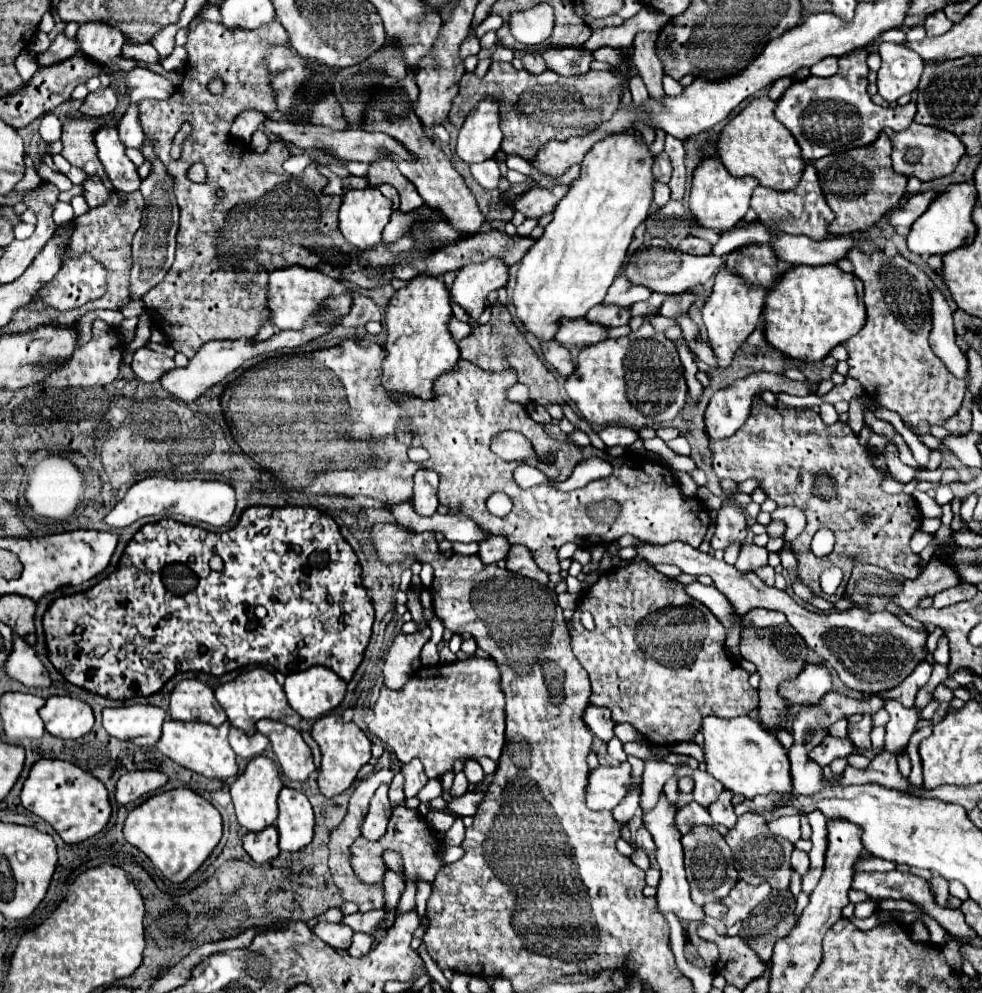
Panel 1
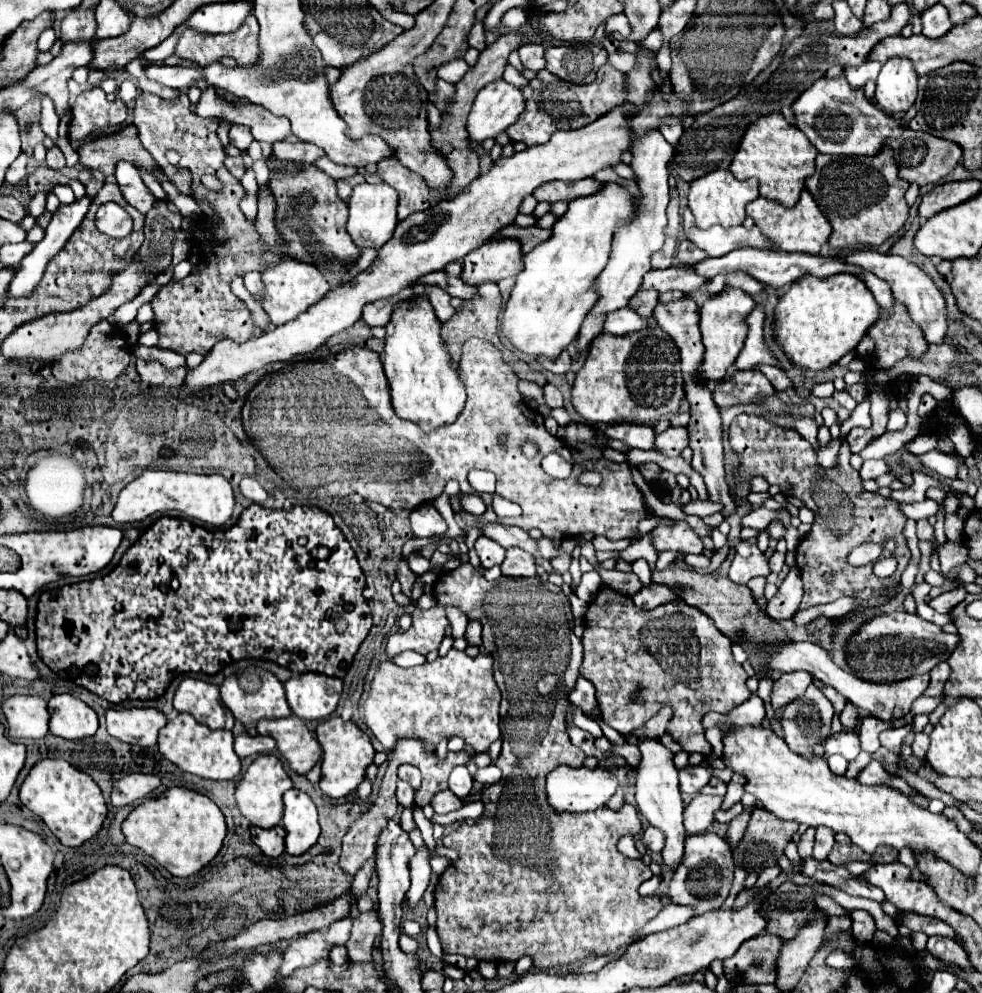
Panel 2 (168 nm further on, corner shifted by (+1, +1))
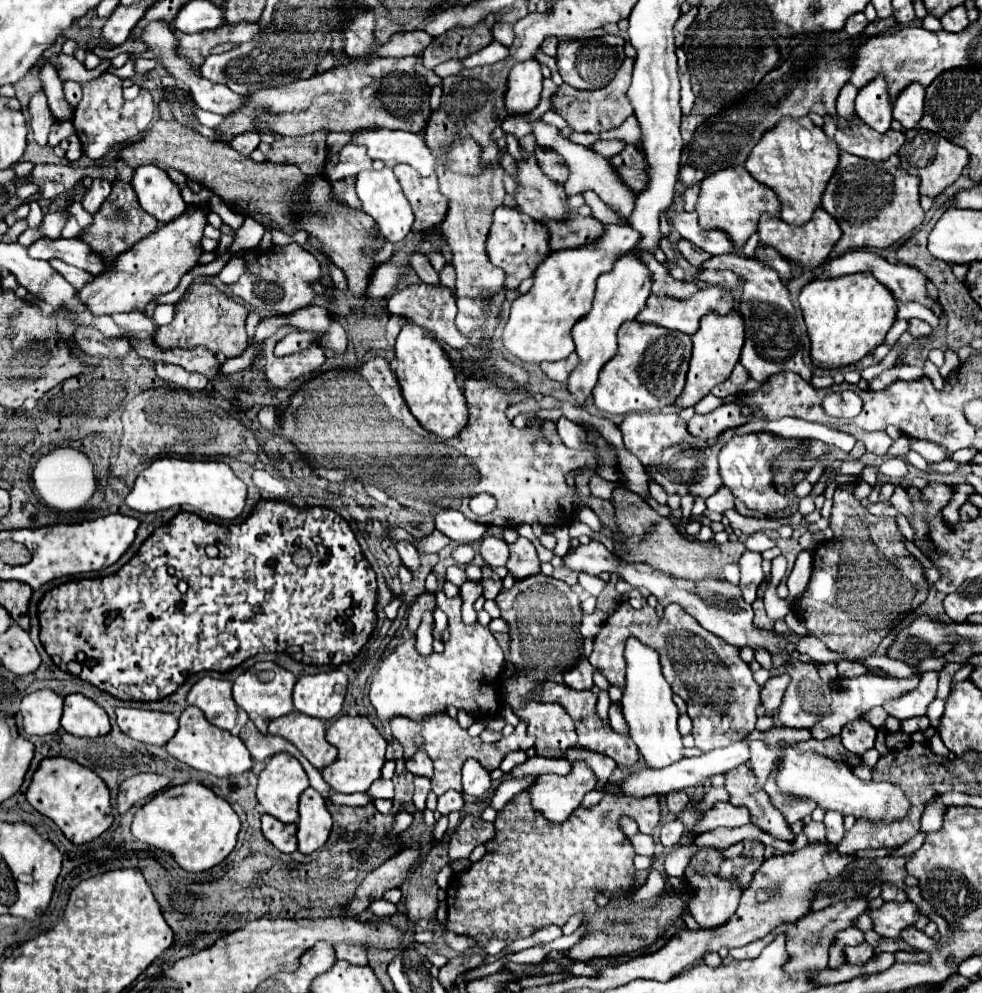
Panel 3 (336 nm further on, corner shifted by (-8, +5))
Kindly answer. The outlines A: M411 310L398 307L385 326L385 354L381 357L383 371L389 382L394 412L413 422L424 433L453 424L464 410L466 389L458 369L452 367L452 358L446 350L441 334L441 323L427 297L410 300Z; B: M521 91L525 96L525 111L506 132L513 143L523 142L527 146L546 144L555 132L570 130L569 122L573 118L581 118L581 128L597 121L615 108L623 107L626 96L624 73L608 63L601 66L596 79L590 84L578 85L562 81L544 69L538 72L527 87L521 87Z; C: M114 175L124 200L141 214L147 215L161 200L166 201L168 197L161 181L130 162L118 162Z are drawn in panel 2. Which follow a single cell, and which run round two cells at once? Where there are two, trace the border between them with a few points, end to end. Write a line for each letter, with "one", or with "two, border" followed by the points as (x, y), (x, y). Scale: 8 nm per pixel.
A: one
B: one
C: two, border (140, 169), (140, 176), (144, 183), (160, 200)

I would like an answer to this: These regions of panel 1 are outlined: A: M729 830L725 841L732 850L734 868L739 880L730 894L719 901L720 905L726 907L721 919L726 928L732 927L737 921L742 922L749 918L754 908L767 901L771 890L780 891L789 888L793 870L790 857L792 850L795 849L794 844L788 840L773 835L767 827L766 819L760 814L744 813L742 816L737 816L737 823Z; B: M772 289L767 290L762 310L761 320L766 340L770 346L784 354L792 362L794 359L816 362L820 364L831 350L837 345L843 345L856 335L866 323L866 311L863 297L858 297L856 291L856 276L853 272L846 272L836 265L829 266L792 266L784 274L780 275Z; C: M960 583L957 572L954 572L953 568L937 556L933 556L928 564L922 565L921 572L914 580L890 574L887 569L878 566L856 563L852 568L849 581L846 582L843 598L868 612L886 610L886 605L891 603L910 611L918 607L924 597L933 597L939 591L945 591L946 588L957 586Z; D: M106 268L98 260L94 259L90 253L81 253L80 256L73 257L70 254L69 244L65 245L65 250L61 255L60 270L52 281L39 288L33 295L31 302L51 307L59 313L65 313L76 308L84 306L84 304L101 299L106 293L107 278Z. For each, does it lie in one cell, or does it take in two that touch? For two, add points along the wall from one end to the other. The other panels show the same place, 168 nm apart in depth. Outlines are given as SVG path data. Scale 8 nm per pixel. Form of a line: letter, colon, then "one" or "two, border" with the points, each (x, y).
A: two, border (739, 880), (752, 885), (765, 883), (771, 889)
B: one
C: one
D: one

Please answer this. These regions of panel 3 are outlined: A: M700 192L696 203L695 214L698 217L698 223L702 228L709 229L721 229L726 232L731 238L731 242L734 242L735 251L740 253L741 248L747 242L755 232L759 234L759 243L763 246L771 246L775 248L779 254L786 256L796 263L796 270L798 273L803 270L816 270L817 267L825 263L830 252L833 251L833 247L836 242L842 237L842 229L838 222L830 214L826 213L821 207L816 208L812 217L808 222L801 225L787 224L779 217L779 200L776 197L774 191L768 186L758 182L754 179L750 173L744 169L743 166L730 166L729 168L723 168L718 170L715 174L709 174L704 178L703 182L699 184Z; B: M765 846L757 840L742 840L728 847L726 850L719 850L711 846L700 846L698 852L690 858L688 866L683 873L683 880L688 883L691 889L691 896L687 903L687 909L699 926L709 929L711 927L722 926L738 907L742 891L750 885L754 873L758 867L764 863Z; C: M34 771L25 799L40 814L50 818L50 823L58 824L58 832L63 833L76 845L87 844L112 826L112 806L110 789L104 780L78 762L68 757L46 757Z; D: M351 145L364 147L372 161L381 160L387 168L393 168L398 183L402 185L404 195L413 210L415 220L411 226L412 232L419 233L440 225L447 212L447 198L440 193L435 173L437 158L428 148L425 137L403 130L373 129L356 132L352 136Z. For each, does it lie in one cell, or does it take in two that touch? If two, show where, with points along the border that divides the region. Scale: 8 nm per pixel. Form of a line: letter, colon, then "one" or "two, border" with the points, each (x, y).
A: two, border (778, 217), (765, 211), (758, 219), (757, 231)
B: two, border (723, 850), (724, 858), (720, 865), (720, 874), (730, 878), (741, 891)
C: one
D: two, border (392, 167), (402, 162), (407, 163), (421, 175), (426, 176), (434, 173)

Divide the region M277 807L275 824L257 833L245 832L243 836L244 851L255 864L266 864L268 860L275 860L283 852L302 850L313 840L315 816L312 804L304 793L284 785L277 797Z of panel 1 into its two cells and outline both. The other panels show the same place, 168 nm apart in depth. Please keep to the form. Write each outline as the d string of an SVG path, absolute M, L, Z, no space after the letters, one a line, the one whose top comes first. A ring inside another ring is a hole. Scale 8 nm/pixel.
M284 785L277 797L275 826L281 852L302 850L313 840L315 816L304 793Z
M275 824L269 825L257 833L245 832L243 845L244 851L255 864L266 864L268 860L275 860L282 853Z

